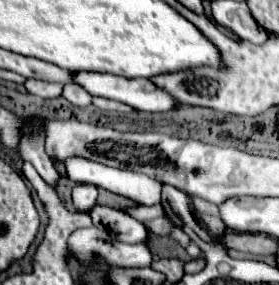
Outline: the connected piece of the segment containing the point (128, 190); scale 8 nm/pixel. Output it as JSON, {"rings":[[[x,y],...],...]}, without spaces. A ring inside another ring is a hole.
{"rings":[[[73,156],[73,182],[93,184],[97,188],[117,192],[143,206],[153,206],[155,192],[161,192],[161,184],[145,174],[109,168],[105,164],[97,164],[95,160],[85,160],[83,156]]]}

